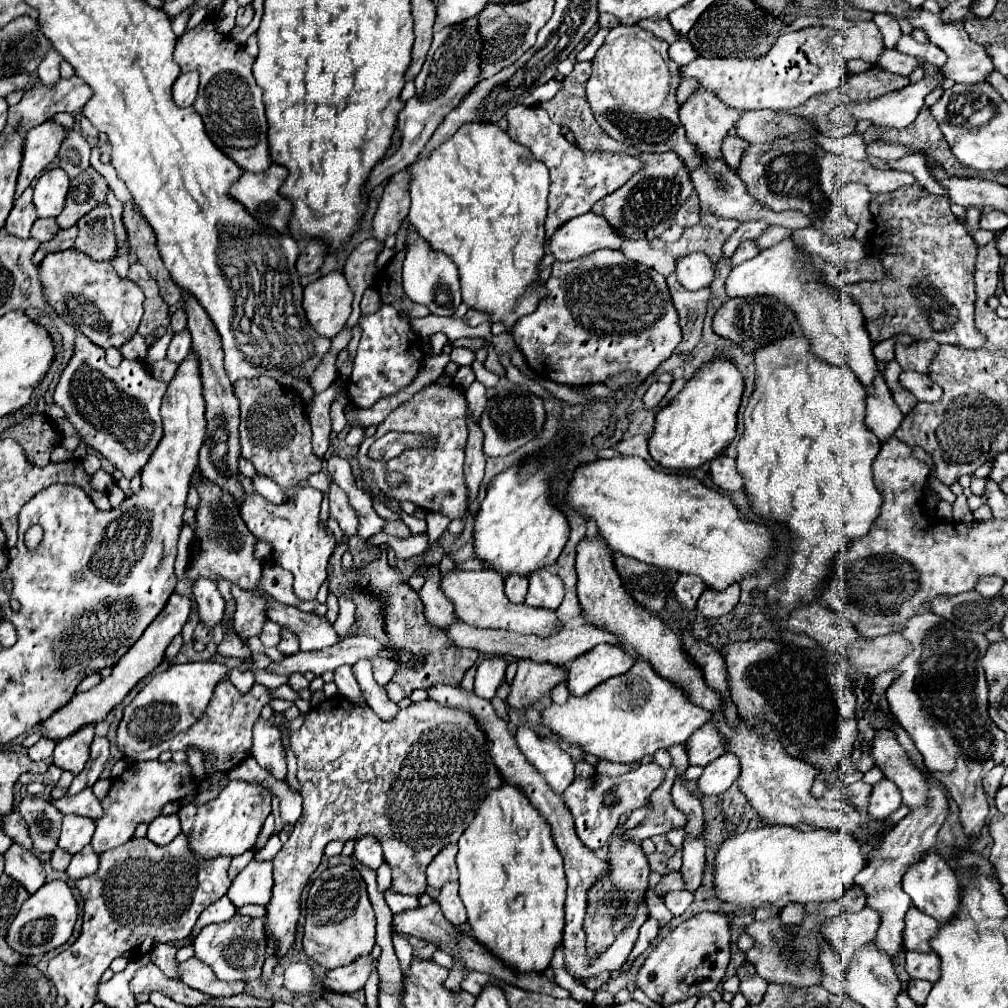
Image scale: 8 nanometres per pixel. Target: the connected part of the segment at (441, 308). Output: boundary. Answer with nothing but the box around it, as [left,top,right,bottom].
[403,220,461,316]

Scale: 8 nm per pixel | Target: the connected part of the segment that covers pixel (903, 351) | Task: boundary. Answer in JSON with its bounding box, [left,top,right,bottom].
[895,340,939,374]

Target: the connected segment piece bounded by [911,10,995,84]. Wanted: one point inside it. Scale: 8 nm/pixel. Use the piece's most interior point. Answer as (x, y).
(968, 63)

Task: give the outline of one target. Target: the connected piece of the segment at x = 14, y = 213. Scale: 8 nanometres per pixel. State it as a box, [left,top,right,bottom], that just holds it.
[7,186,37,238]

